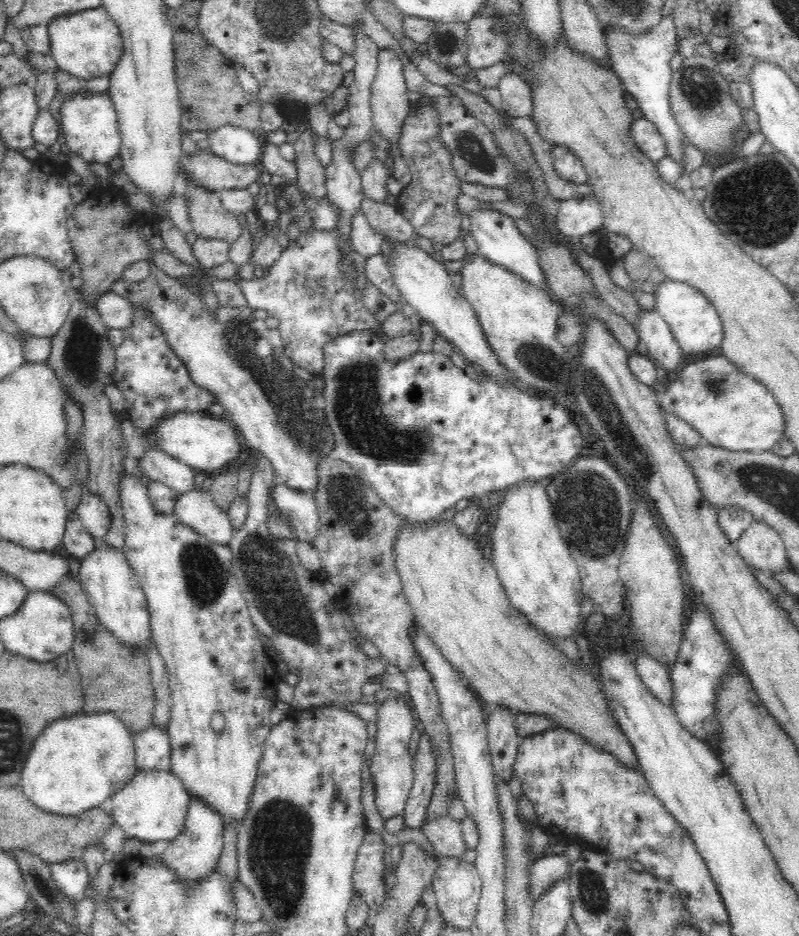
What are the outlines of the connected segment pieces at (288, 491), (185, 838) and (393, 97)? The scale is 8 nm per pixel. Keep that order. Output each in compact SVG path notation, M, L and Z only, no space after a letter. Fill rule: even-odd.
M277 481L271 488L272 508L290 522L295 539L311 543L320 534L320 509L311 491L299 491Z
M188 792L188 808L184 818L184 828L180 834L169 841L161 859L170 869L176 871L180 879L188 883L198 883L217 870L218 859L223 851L223 830L225 822L222 817L205 801Z
M388 48L379 50L376 61L378 61L378 66L371 86L370 97L373 128L382 134L384 140L392 144L394 150L397 150L396 138L400 136L400 126L410 110L410 103L408 103L410 94L404 80L403 62L396 51Z

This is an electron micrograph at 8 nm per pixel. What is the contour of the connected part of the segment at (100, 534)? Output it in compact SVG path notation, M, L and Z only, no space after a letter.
M86 492L80 498L75 513L80 518L84 529L88 530L94 540L102 542L104 536L108 534L112 522L108 505L98 495Z

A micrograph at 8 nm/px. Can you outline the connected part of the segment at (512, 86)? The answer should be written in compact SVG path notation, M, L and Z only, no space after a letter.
M506 74L497 86L501 94L501 108L511 118L531 116L533 109L531 88L518 74Z

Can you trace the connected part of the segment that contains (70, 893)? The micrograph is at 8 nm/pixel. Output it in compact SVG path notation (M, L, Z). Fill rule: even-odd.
M73 858L60 864L49 864L56 887L62 895L74 902L85 899L85 888L88 886L87 867L83 861L76 862Z

